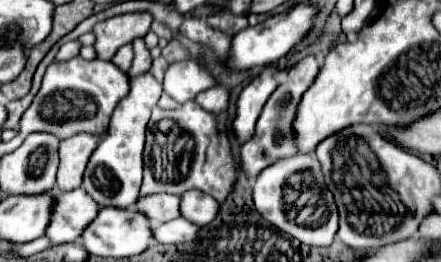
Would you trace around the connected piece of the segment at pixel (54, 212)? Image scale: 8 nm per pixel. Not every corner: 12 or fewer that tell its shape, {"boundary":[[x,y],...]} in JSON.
{"boundary":[[55,191],[45,237],[77,241],[99,205],[83,191]]}

